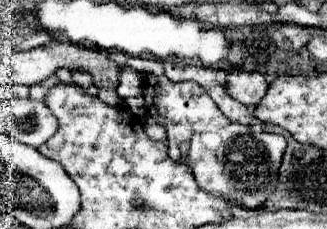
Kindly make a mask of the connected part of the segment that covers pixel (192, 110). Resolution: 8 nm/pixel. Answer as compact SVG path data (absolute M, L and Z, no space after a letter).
M150 76L148 84L144 84L144 100L150 116L158 118L156 122L166 128L168 156L188 164L202 190L250 210L264 206L274 194L286 150L284 136L256 132L256 128L230 122L196 82L172 82L166 76Z

